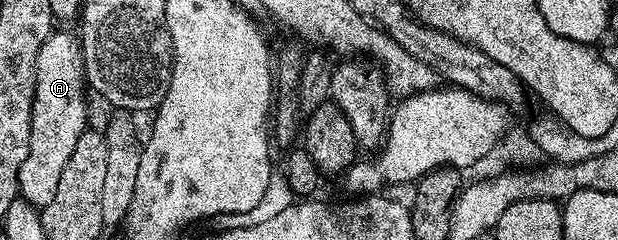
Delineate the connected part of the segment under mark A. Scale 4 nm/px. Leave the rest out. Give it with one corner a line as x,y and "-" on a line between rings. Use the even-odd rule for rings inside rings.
54,31
39,47
39,56
35,59
35,95
31,107
31,143
27,147
27,159
23,159
23,167
19,167
17,191
20,200
43,207
51,203
59,188
59,175
63,175
63,167
67,167
67,159
71,159
71,151
75,151
75,143
79,143
79,135
86,132
85,125
85,60
81,54
81,43
76,36

